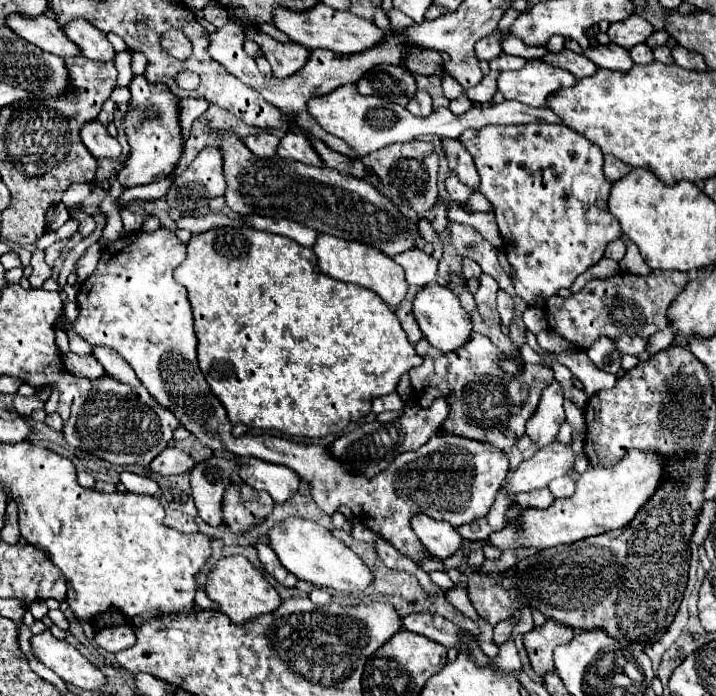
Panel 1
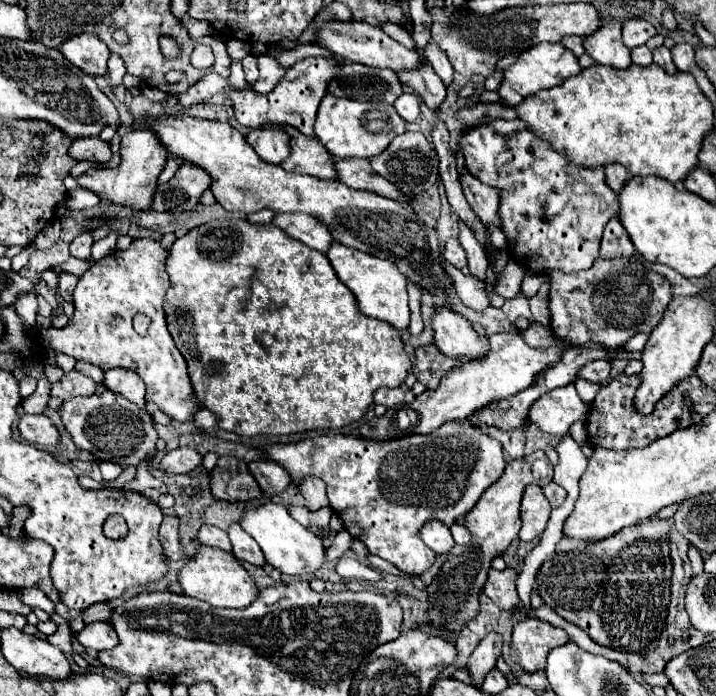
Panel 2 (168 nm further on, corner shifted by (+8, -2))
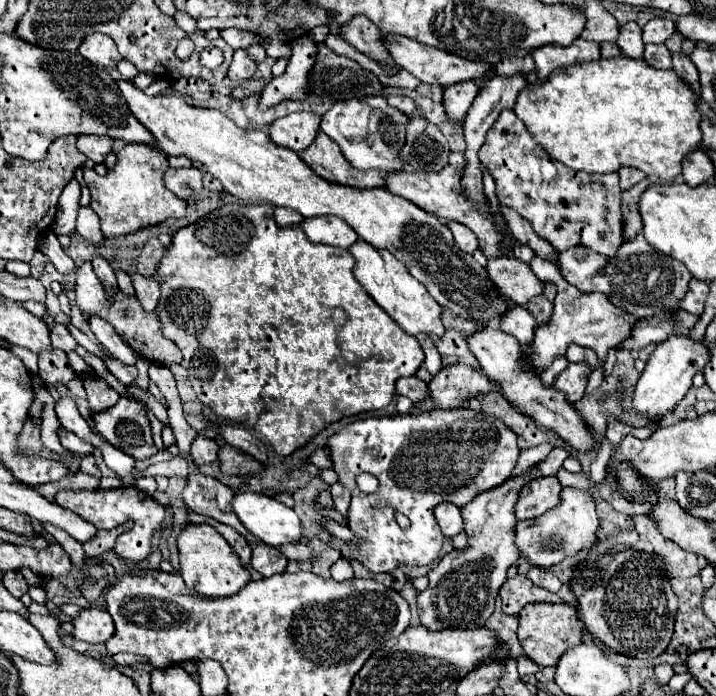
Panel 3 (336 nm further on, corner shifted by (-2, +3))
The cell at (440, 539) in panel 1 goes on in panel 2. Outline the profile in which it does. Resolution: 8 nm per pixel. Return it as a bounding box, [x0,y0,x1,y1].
[419,520,455,554]

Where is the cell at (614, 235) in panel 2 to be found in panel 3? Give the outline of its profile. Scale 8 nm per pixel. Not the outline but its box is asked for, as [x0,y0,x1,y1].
[623,179,655,239]

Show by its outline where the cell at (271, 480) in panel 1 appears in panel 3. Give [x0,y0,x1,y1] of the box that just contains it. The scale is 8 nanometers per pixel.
[311,449,333,469]

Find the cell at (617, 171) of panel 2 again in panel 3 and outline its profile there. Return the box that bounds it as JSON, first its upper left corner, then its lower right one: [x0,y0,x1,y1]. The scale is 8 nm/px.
[619,167,645,191]

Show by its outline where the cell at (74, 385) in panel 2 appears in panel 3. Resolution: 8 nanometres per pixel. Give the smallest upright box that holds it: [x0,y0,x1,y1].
[85,379,119,413]

